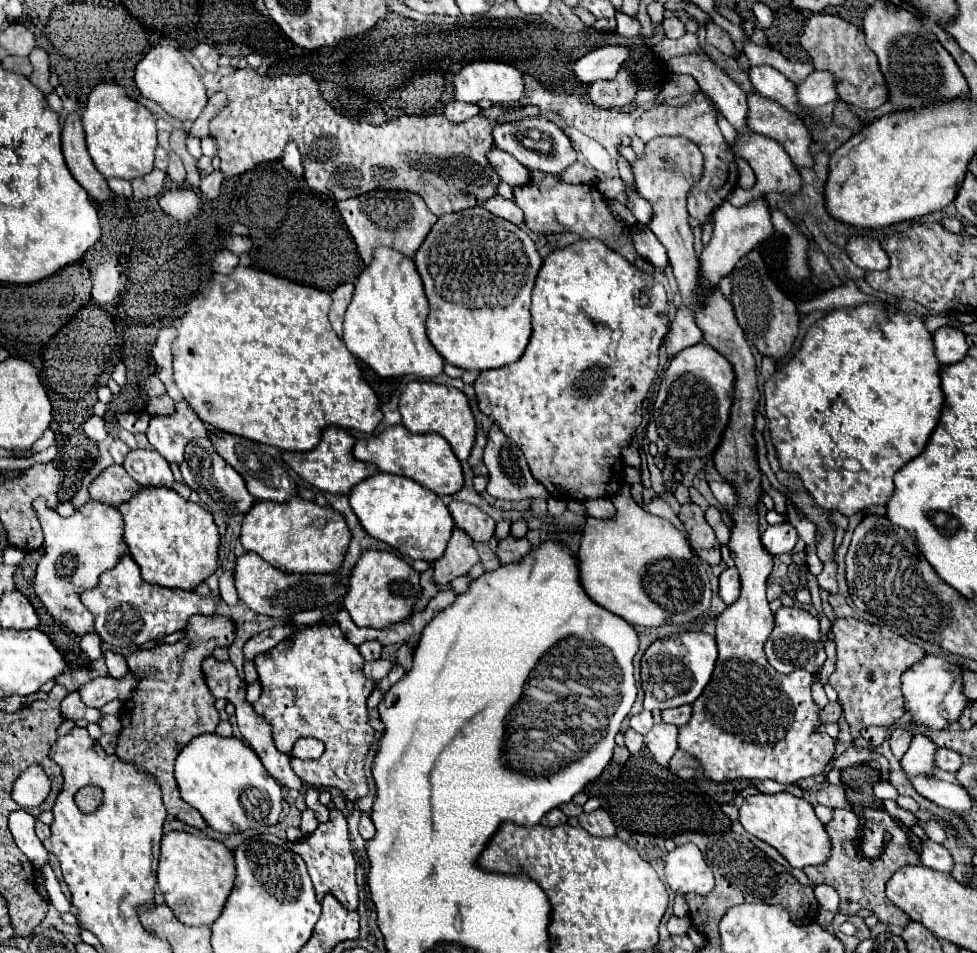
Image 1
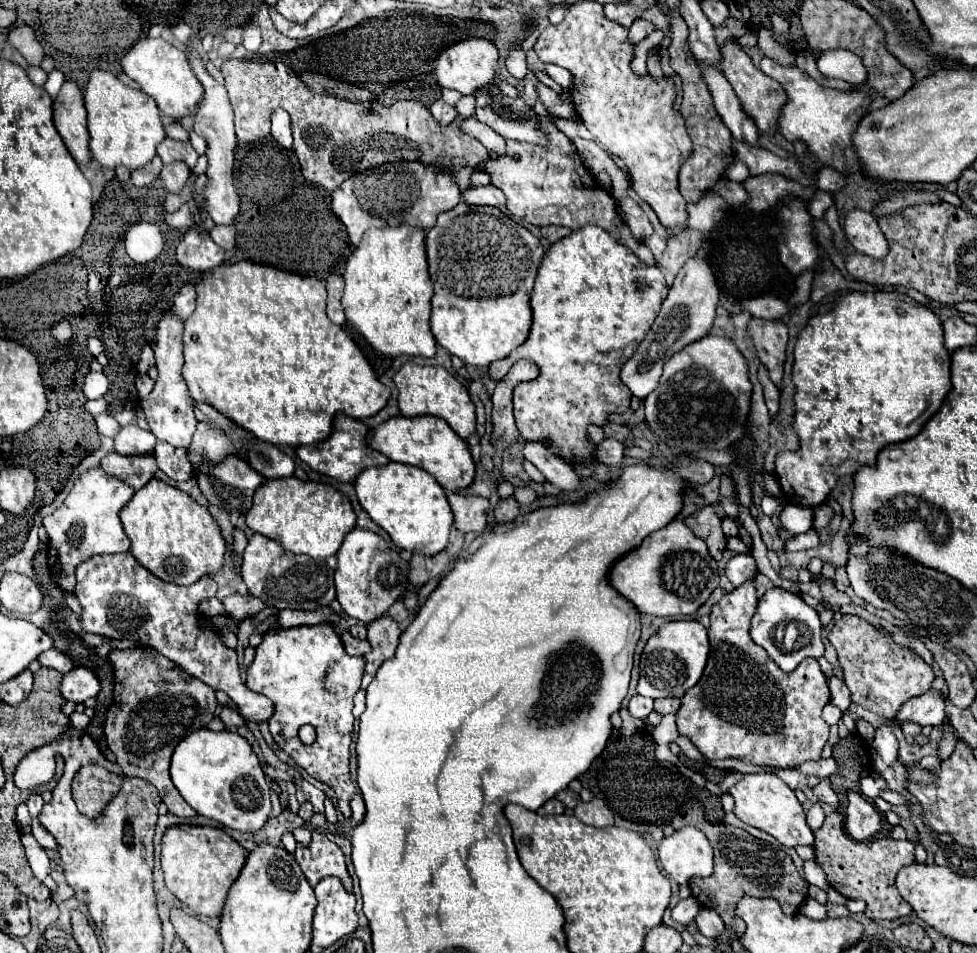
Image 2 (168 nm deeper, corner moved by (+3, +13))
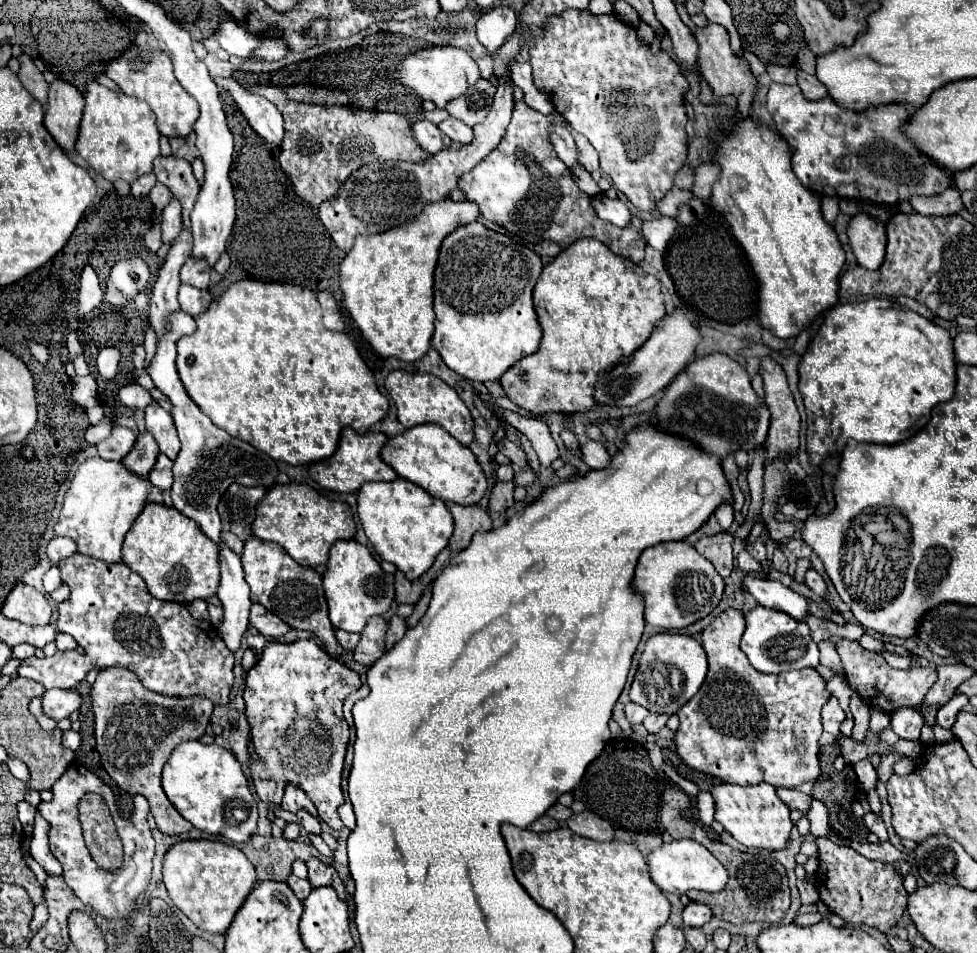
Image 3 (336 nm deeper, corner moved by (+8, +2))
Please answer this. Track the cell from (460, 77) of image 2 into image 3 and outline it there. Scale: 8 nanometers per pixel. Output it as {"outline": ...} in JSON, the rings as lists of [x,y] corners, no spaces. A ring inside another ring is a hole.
{"outline":[[[430,47],[422,49],[402,61],[402,65],[396,71],[396,79],[402,81],[406,87],[418,93],[418,97],[428,99],[436,103],[436,107],[446,107],[448,101],[464,95],[468,87],[476,85],[480,79],[480,69],[476,61],[458,47]]]}

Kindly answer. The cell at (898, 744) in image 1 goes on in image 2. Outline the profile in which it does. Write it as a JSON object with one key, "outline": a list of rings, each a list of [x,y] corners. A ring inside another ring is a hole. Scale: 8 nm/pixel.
{"outline":[[[931,688],[925,694],[907,700],[901,706],[895,720],[897,720],[897,724],[901,724],[903,720],[913,720],[921,726],[927,726],[927,724],[939,726],[945,718],[945,700],[947,698],[941,692]]]}

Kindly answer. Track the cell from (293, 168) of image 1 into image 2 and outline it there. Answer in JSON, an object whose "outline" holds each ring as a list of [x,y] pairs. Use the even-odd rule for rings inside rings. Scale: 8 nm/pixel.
{"outline":[[[277,108],[271,114],[271,136],[283,146],[283,148],[291,148],[293,144],[293,136],[291,136],[291,126],[289,126],[289,114],[281,108]]]}

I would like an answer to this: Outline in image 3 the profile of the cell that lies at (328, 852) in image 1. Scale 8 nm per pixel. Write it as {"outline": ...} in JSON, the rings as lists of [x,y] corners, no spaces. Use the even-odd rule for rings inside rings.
{"outline":[[[310,857],[308,859],[308,881],[312,885],[312,889],[316,887],[322,887],[322,885],[328,885],[332,887],[340,899],[346,899],[346,893],[344,893],[344,885],[336,873],[336,869],[324,861],[320,861],[318,857]]]}

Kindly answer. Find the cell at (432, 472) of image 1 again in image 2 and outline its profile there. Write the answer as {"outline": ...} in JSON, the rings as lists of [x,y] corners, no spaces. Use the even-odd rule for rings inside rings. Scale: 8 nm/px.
{"outline":[[[395,416],[381,426],[373,428],[369,434],[369,446],[385,454],[393,462],[411,464],[429,472],[445,490],[463,490],[475,478],[475,462],[471,458],[467,442],[449,428],[443,418],[437,416]]]}

